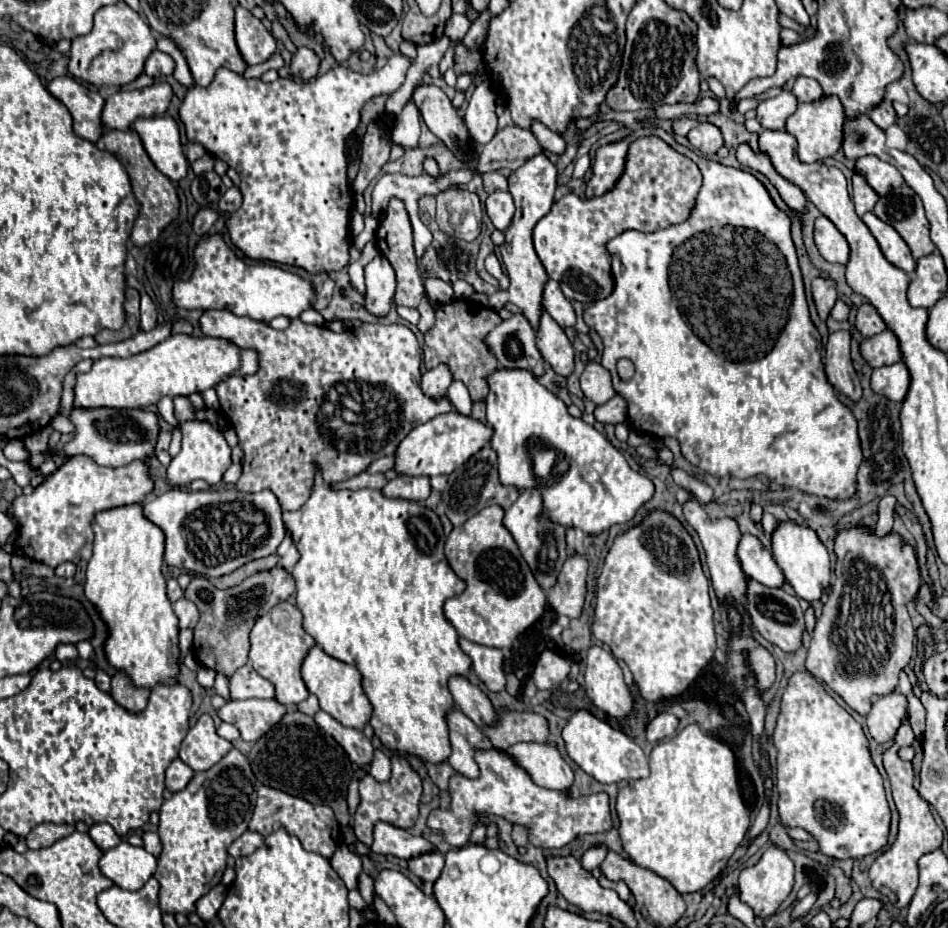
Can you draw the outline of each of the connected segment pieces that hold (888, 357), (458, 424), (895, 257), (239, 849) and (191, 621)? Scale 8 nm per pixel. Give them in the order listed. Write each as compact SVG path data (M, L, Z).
M885 329L885 333L879 333L877 337L863 339L861 355L871 367L883 367L903 361L903 355L899 351L899 339L891 329Z
M457 411L437 415L427 423L415 425L401 441L395 451L395 471L399 475L449 475L471 455L475 455L491 439L491 435L493 431L489 429L489 425L479 423L473 417L465 417Z
M865 213L861 219L865 221L869 231L877 239L877 243L879 243L883 255L887 257L887 261L893 263L895 267L903 269L907 275L913 275L917 263L915 263L915 259L909 251L909 245L903 241L903 237L891 225L881 221L875 213Z
M245 831L237 841L231 843L229 847L229 855L233 857L241 857L241 855L249 855L255 849L259 849L263 845L263 835L253 833L253 831Z
M181 597L179 601L173 603L173 609L175 609L177 617L179 617L179 627L181 629L185 629L185 627L193 629L195 627L195 623L199 619L199 611L197 611L197 607L191 601L187 601L185 597Z

